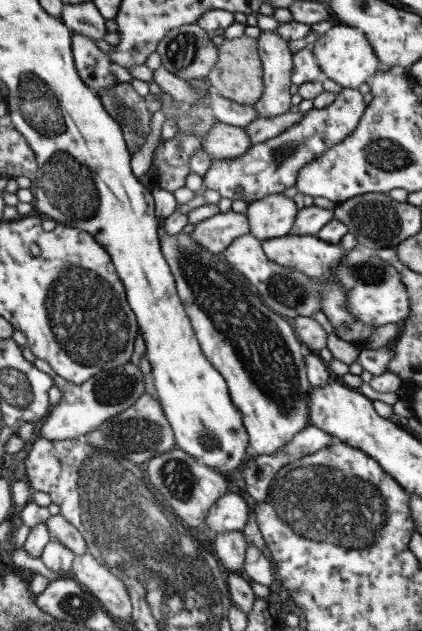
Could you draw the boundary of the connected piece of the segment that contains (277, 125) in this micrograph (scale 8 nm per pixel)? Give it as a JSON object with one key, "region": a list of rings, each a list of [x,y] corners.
{"region":[[[290,111],[284,114],[273,117],[258,117],[253,120],[248,126],[245,126],[244,130],[250,138],[250,144],[262,144],[266,140],[278,136],[282,131],[290,128],[293,124],[296,124],[299,120],[302,120],[304,112],[292,113]]]}

